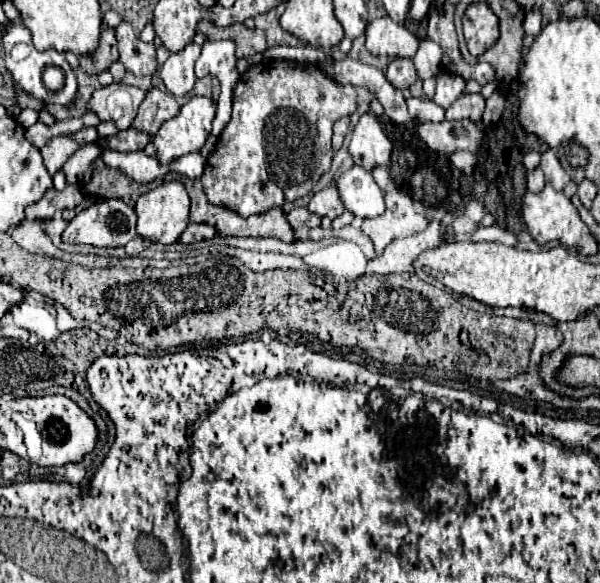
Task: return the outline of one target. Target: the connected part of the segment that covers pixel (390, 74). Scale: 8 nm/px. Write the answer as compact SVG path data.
M394 59L394 61L388 65L386 79L388 79L396 89L406 89L406 87L410 87L410 85L418 79L416 69L414 69L414 65L412 65L412 59Z

